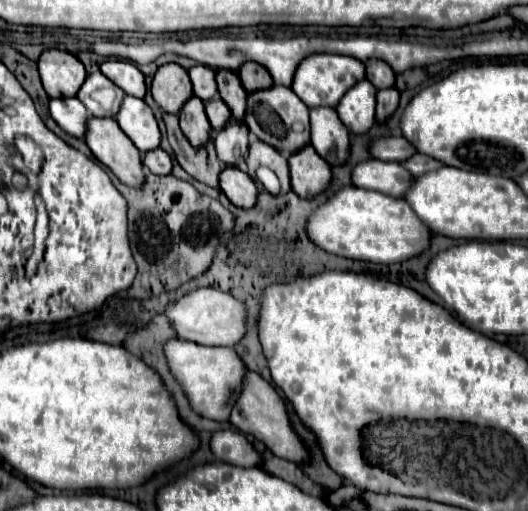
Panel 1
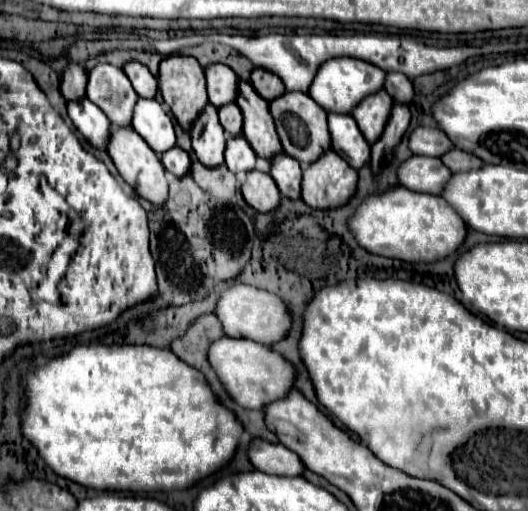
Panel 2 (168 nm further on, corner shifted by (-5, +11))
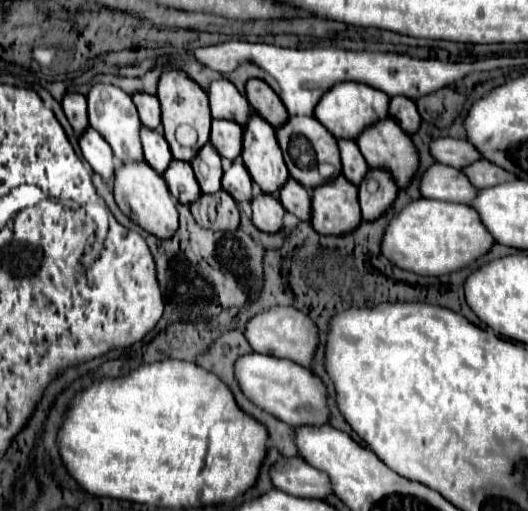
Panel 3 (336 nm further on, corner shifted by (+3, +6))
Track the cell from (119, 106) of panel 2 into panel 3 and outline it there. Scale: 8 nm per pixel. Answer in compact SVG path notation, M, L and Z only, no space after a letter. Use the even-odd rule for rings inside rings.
M93 84L87 94L87 106L89 106L89 124L109 142L113 148L113 154L117 160L139 160L143 158L141 142L139 142L139 114L137 108L127 92L123 92L117 86L111 84Z

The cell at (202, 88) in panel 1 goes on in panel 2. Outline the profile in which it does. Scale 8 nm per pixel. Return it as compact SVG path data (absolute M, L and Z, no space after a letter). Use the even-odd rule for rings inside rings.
M215 63L205 69L205 75L207 75L207 91L209 91L211 105L219 109L227 103L235 103L239 77L231 67Z

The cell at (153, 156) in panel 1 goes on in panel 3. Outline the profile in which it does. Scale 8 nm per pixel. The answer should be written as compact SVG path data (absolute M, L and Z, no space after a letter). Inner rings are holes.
M173 158L171 164L167 166L167 170L163 172L163 178L167 182L169 192L173 194L173 198L177 202L191 204L201 194L199 184L195 182L195 174L193 174L189 162Z

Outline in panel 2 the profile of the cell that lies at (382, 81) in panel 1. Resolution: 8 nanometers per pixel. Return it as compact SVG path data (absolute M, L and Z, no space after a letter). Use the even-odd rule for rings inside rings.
M387 73L385 89L393 97L393 101L403 101L405 105L409 105L413 101L413 97L415 97L411 81L401 73Z

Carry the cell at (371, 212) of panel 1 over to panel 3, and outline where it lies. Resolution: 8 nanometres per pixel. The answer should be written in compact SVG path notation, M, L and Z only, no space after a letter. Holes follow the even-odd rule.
M419 198L409 202L389 220L381 238L381 254L397 268L423 276L441 276L469 266L481 254L485 254L493 242L495 240L491 234L483 230L475 210L471 210L467 204Z

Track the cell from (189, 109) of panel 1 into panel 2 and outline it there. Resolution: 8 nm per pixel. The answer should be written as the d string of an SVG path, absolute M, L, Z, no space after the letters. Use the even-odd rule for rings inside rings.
M207 105L193 123L191 141L193 153L199 159L199 163L207 165L209 169L215 169L215 165L223 165L223 149L227 137L225 129L219 123L217 109L213 105Z

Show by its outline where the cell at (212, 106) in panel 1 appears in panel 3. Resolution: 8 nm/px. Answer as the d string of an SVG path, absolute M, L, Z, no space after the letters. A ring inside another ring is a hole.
M213 120L211 126L211 144L215 146L215 150L231 160L239 156L241 150L241 140L243 140L243 128L233 122L233 120Z

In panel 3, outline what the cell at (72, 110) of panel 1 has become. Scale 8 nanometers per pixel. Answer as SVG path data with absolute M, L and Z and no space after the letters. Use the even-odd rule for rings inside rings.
M87 128L81 136L79 136L79 146L83 152L83 158L91 164L91 168L101 174L103 180L111 178L115 172L115 162L113 162L113 154L111 154L111 146L107 146L105 138L99 136L99 132L95 128Z

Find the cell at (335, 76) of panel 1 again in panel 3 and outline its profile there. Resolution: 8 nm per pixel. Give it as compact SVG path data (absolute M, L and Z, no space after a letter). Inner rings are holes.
M339 82L321 96L319 104L315 106L315 118L319 118L319 122L323 122L323 126L327 126L335 138L355 140L355 134L359 134L367 122L375 122L375 118L383 118L383 114L387 114L387 98L389 96L385 92L367 84Z

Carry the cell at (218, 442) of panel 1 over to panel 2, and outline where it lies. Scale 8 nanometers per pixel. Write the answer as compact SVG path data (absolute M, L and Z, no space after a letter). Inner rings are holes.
M253 439L249 447L249 459L255 469L271 475L289 475L301 477L305 473L305 465L297 453L291 453L285 445L273 445L267 441Z

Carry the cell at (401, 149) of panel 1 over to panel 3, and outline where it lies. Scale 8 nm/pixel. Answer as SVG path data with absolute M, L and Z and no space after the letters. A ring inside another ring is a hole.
M437 138L429 144L429 154L447 166L463 168L471 162L479 160L479 152L467 142L467 140L455 140L455 138Z

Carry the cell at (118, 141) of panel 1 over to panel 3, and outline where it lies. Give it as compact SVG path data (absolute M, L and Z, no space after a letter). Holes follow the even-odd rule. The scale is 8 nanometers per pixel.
M125 160L115 168L115 202L135 224L139 224L149 234L157 238L169 238L179 228L179 214L175 210L175 200L171 198L165 180L157 174L145 160Z

